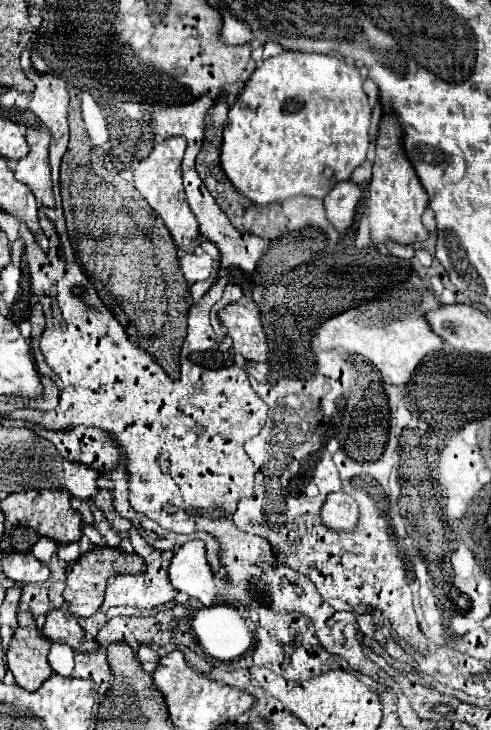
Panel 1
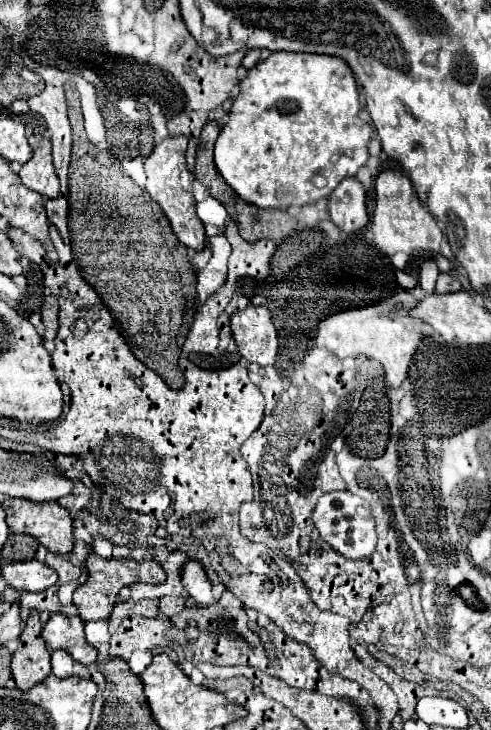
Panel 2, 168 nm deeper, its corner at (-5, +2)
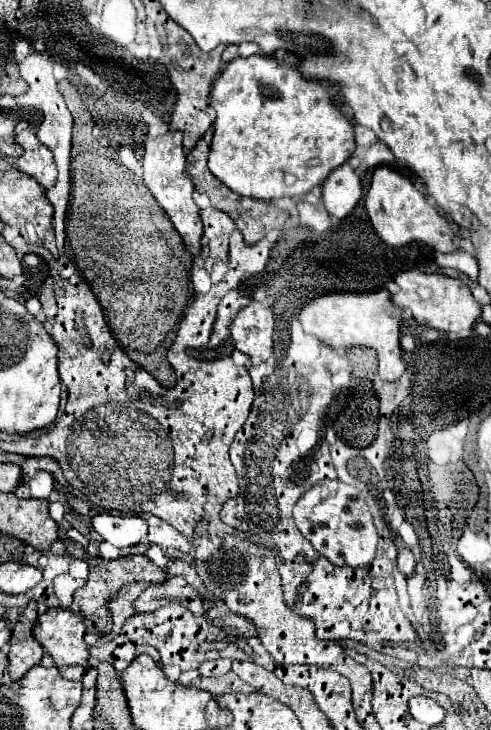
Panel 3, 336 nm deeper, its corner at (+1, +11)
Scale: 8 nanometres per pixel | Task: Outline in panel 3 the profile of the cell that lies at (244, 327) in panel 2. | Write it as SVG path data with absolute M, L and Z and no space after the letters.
M251 301L237 313L231 323L231 337L235 347L251 359L267 361L273 355L273 313L271 307Z

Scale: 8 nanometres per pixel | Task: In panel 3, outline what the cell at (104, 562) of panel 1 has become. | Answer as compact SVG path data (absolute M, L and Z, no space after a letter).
M129 555L129 557L121 557L117 561L103 561L101 557L89 557L87 559L89 563L89 579L87 579L87 585L83 589L79 589L79 593L75 593L75 599L73 599L73 605L79 607L79 611L83 613L85 619L93 621L95 629L101 633L101 635L107 635L111 633L111 617L109 617L109 601L117 595L117 591L127 585L127 583L133 583L133 581L147 581L147 583L163 583L167 573L157 567L147 555Z

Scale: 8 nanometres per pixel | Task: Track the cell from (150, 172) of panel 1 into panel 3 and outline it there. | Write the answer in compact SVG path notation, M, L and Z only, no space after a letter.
M167 131L161 137L147 139L145 141L145 155L143 155L143 181L147 189L153 193L153 197L159 201L159 205L169 215L171 223L183 237L187 249L193 253L193 257L201 251L201 235L203 235L203 223L199 217L199 207L193 201L193 181L185 173L185 153L183 153L183 133L181 131Z

